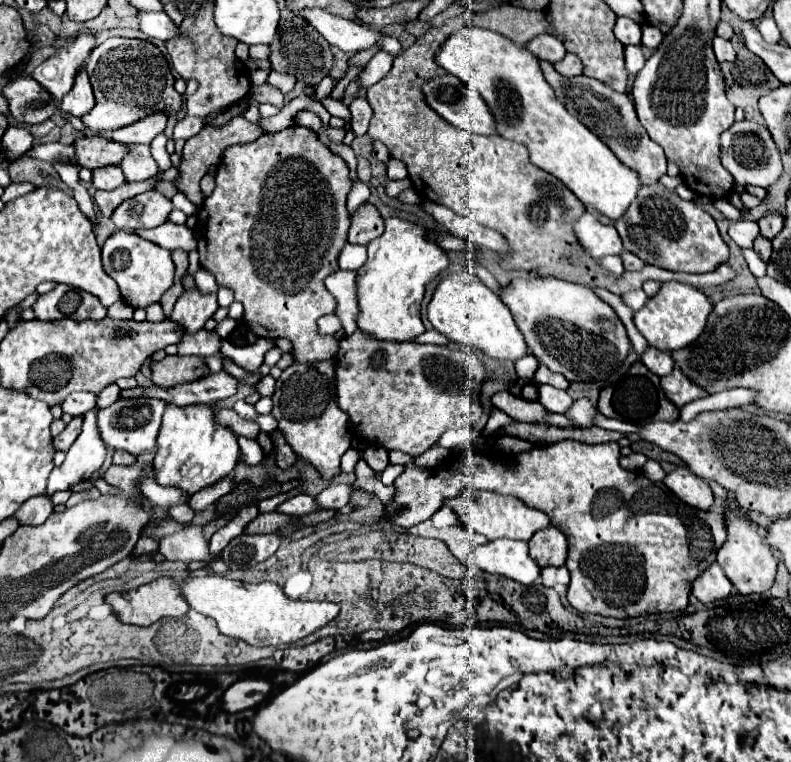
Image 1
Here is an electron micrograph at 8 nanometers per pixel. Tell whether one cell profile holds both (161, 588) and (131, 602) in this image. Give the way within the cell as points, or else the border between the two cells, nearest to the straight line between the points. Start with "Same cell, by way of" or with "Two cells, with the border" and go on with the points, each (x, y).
Same cell, by way of (145, 599)

